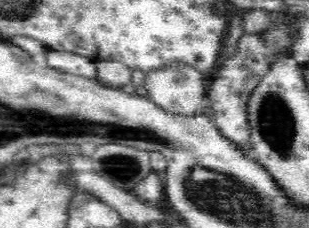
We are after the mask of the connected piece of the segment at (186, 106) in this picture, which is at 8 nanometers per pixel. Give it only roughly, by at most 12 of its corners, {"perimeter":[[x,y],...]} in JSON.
{"perimeter":[[181,59],[147,69],[146,97],[195,115],[204,72]]}

